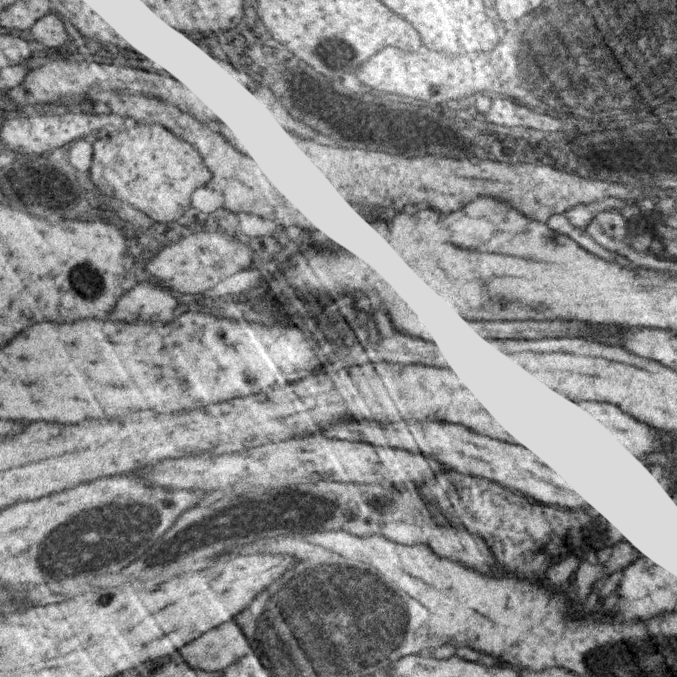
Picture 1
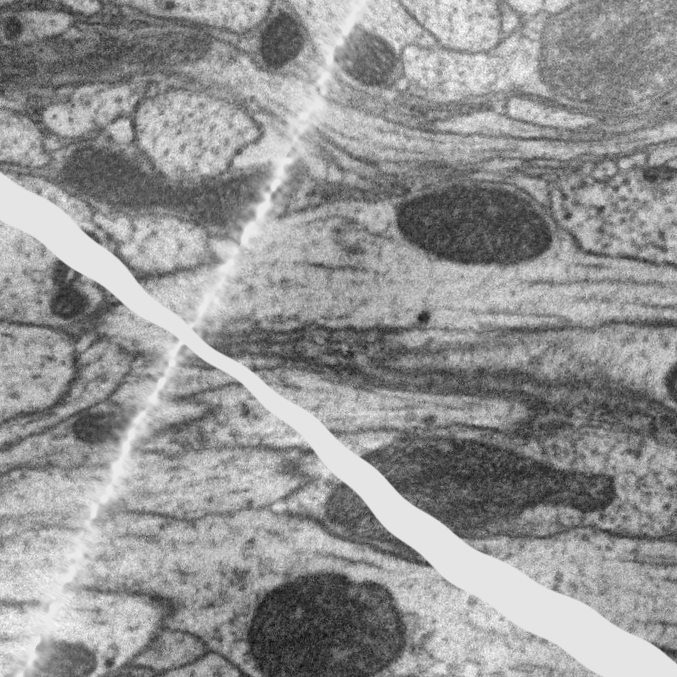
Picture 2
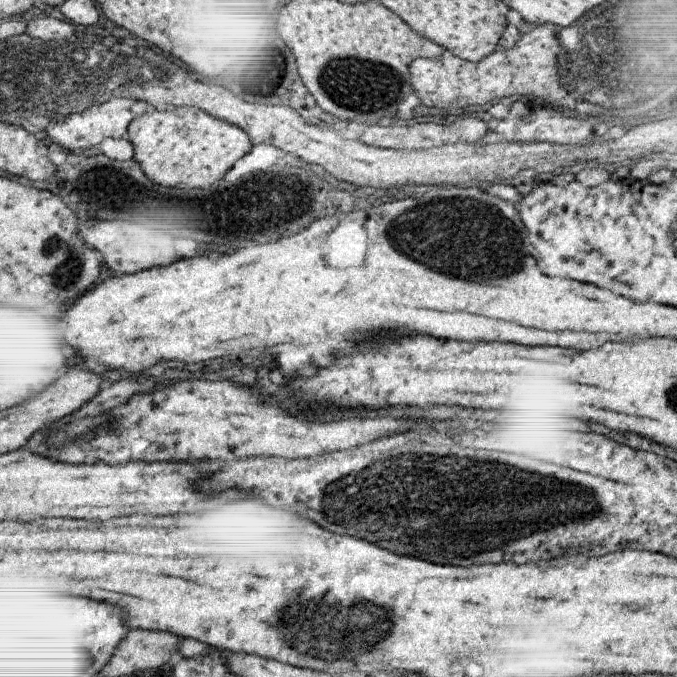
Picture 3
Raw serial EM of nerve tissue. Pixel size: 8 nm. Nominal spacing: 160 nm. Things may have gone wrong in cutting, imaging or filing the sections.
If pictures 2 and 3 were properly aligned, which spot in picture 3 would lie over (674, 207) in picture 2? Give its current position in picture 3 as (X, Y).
(659, 232)

